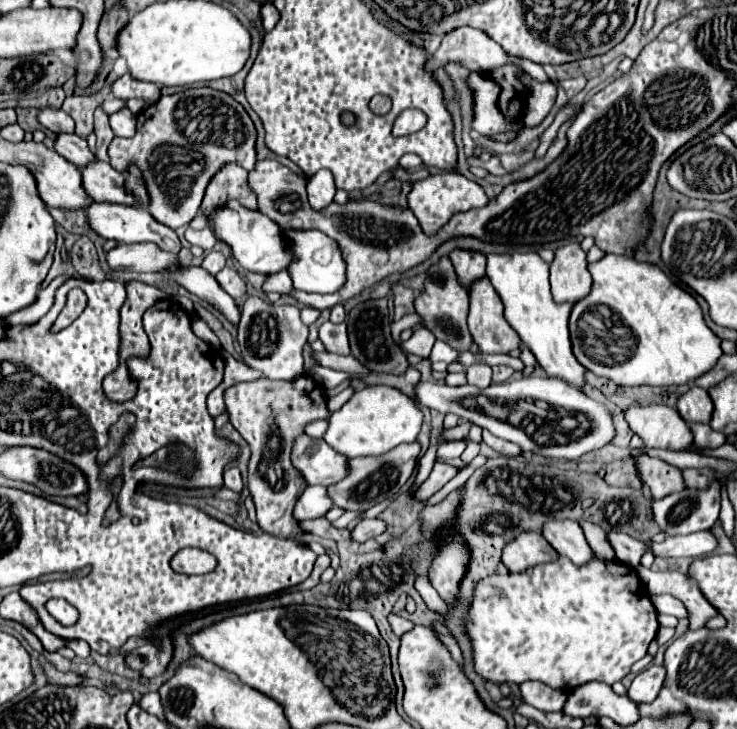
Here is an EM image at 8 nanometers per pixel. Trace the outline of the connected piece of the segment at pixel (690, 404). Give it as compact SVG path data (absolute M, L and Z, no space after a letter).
M692 387L678 399L678 413L686 423L708 423L712 419L712 409L712 399L702 387Z

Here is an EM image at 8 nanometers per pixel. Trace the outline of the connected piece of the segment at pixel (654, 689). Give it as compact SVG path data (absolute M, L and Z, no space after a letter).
M650 665L646 671L638 673L628 689L628 697L634 703L650 703L658 697L658 691L666 679L664 665Z

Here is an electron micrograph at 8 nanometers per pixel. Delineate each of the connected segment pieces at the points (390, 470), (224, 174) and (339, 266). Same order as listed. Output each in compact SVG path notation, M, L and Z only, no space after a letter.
M406 443L406 445L398 445L394 447L394 451L388 451L386 455L378 455L378 457L358 457L352 459L350 463L350 473L346 479L342 479L336 485L328 487L328 495L332 497L334 505L346 509L346 511L358 511L358 509L370 509L372 505L380 503L382 499L394 495L410 477L414 463L418 459L420 453L420 443Z
M226 163L226 167L218 169L214 179L210 179L210 183L206 187L206 195L202 199L200 213L206 219L210 219L210 215L216 209L226 207L226 203L232 199L238 199L238 203L242 203L246 209L254 211L256 209L256 195L248 187L246 175L248 175L248 171L244 171L236 163Z
M284 231L288 241L290 241L290 249L294 255L294 261L288 267L288 273L294 281L294 287L306 293L334 293L340 291L340 287L344 287L346 283L346 263L342 259L340 247L334 239L330 239L328 235L324 235L322 231Z

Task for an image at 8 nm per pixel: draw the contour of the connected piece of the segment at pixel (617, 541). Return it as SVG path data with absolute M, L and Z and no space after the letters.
M610 531L608 539L610 539L620 563L626 563L630 567L638 567L640 557L646 549L646 545L642 541L636 541L634 537L624 535L624 533L616 533L616 531Z

